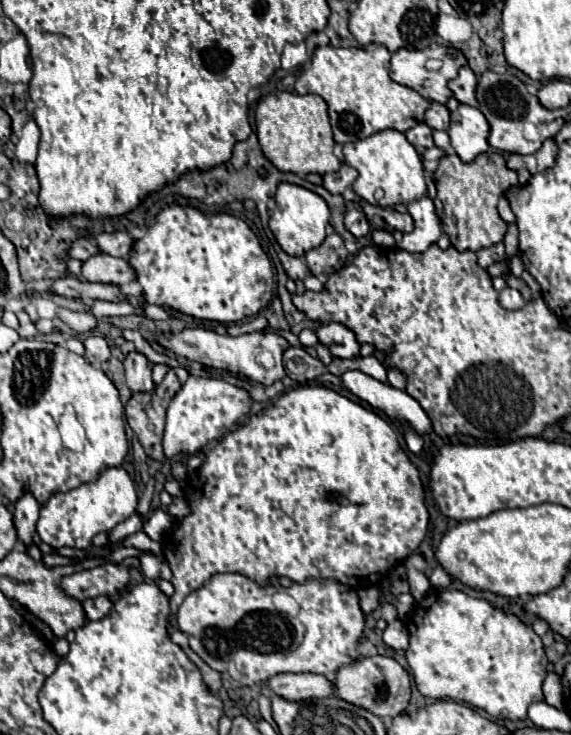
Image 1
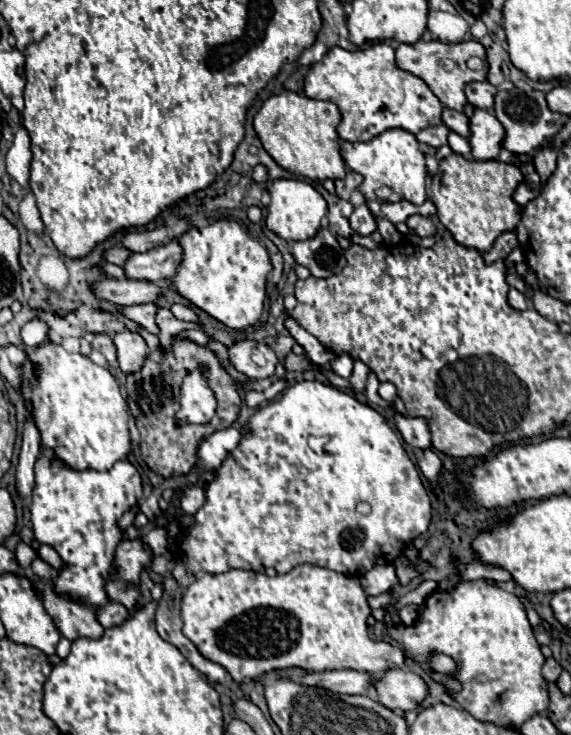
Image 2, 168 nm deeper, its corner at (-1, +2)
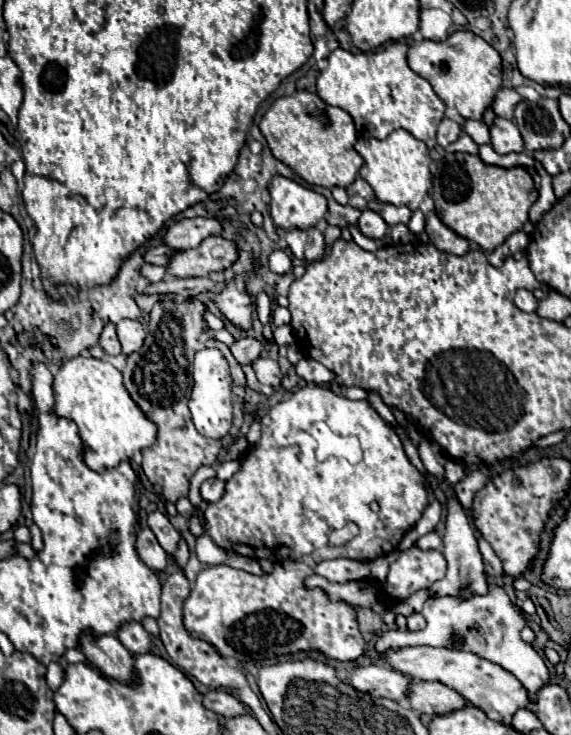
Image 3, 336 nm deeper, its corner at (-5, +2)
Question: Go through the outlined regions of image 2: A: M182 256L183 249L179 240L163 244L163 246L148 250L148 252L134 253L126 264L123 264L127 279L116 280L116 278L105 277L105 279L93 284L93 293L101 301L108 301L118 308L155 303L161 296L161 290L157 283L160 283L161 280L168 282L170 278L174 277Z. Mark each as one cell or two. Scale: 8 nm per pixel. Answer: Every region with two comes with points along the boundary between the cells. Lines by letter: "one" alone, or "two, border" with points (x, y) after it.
A: two, border (127, 279), (147, 279), (156, 283)

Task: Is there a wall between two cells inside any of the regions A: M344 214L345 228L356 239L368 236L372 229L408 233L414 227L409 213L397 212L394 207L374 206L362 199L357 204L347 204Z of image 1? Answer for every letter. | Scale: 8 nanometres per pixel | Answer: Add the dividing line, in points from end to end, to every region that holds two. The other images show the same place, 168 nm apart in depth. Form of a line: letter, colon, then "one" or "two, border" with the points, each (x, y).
A: two, border (357, 204), (364, 213), (371, 229)

